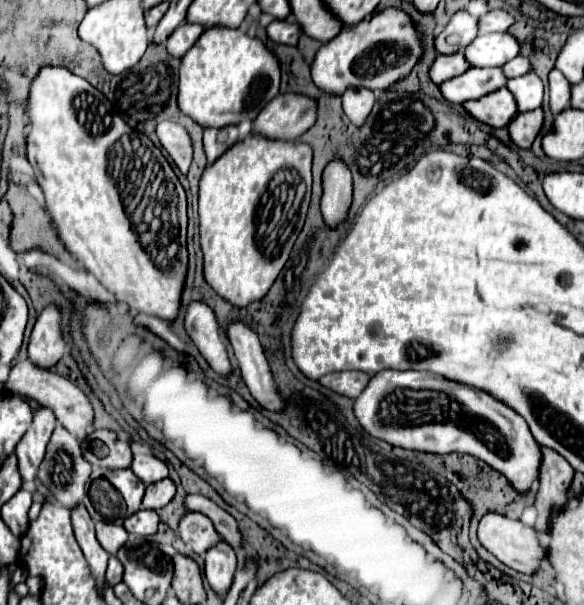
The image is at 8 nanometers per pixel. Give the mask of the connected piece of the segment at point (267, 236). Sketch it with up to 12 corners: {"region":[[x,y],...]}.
{"region":[[248,135],[206,167],[204,281],[262,299],[304,227],[312,149]]}

